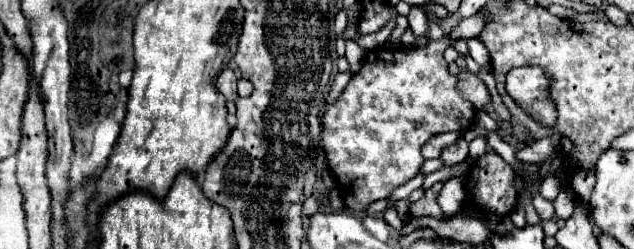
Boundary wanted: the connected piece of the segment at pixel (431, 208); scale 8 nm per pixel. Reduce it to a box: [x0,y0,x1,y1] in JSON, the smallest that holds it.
[410,182,444,218]

